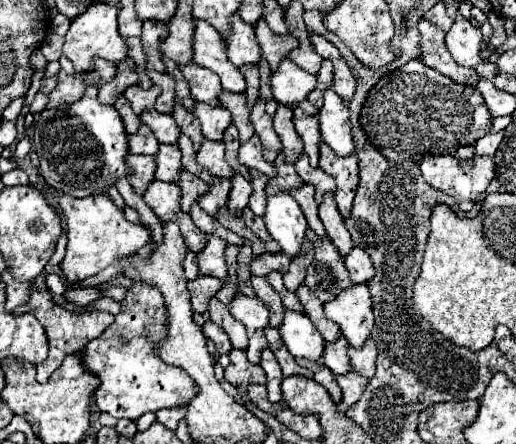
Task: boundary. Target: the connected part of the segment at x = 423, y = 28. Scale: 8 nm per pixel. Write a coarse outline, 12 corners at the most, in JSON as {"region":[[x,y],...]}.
{"region":[[421,20],[421,62],[459,84],[477,86],[473,68],[459,66],[445,32]]}

